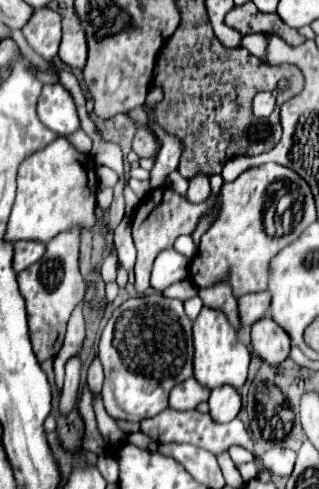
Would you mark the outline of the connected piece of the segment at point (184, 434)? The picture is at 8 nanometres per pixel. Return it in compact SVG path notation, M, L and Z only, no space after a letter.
M165 409L159 415L141 421L141 431L149 435L157 443L189 443L195 447L201 447L211 453L221 453L227 451L231 445L241 445L249 451L253 451L253 441L245 429L245 425L239 419L233 419L229 423L215 423L209 415L199 413L195 409L191 411L175 411L175 409Z

